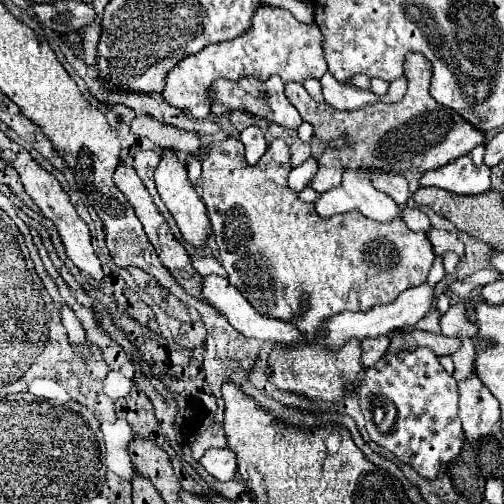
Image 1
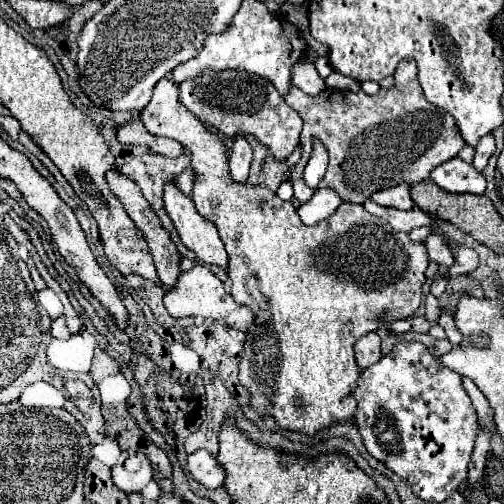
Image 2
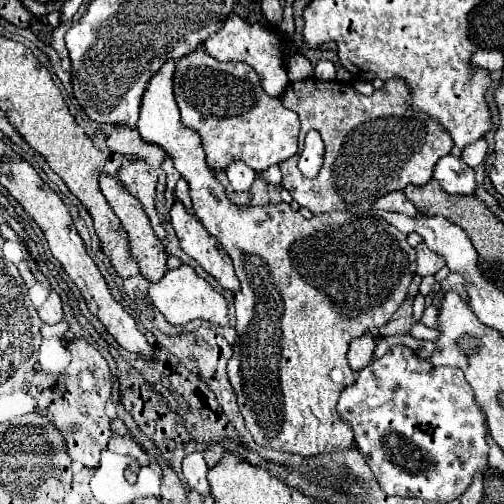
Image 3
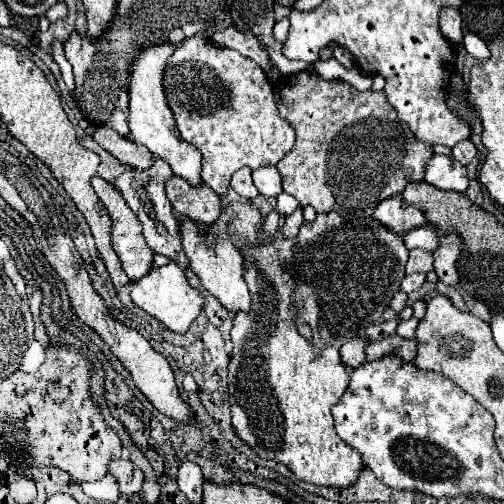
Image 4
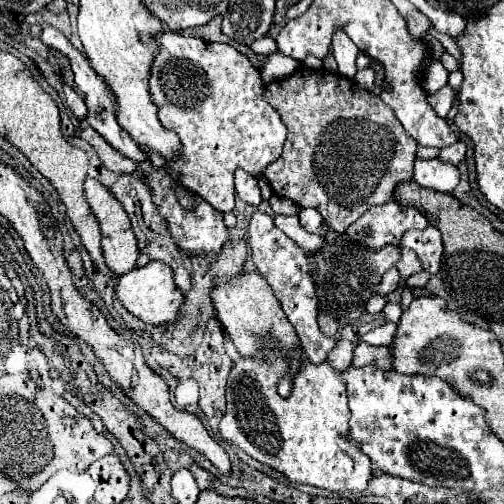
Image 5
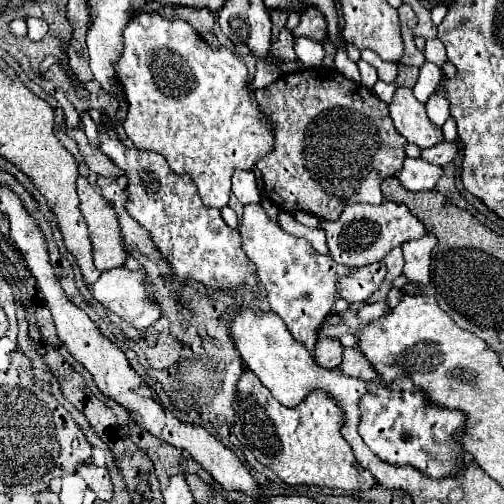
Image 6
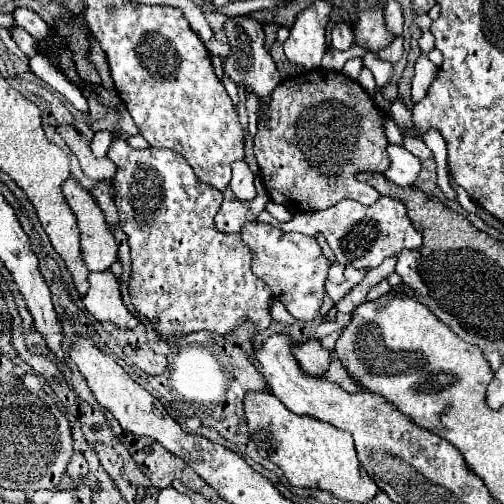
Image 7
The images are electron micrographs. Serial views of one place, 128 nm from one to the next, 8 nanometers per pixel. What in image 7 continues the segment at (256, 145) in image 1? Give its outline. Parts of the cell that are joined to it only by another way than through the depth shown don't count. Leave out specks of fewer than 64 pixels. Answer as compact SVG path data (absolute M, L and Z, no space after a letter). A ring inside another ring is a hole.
M246 162L232 164L232 180L230 188L238 200L252 200L256 196L254 190L254 174L246 166Z

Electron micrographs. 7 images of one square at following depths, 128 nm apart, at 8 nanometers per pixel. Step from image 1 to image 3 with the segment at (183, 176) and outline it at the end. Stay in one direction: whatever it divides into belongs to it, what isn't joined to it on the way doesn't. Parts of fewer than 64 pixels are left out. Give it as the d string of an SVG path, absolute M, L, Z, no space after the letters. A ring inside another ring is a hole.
M174 200L170 210L170 220L176 230L176 236L180 240L180 248L190 256L196 258L196 262L212 274L220 286L228 292L238 290L238 278L234 274L234 266L230 256L220 248L218 240L214 240L206 228L200 224L200 220L190 214L180 200Z

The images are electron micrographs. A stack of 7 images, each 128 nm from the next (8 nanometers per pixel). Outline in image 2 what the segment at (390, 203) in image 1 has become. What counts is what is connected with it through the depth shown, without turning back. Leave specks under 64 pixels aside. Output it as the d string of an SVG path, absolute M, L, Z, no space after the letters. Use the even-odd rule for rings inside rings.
M330 188L318 189L316 194L298 208L298 214L302 218L304 224L318 224L326 218L332 216L332 212L336 212L336 208L342 204L344 200ZM364 200L364 208L376 216L388 221L388 224L394 228L394 230L402 230L402 232L410 232L412 228L418 228L418 226L432 226L432 220L426 212L418 210L416 206L412 210L396 210L396 208L390 208L390 206L380 206L372 200Z

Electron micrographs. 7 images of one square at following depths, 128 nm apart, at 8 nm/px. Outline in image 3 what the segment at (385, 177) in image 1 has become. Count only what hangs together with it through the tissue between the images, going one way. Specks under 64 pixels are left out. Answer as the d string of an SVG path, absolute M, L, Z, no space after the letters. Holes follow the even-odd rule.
M396 190L396 192L390 192L382 198L378 198L374 202L376 208L382 208L382 210L388 210L388 212L402 212L402 214L408 214L408 216L416 216L416 208L414 204L406 198L404 192Z

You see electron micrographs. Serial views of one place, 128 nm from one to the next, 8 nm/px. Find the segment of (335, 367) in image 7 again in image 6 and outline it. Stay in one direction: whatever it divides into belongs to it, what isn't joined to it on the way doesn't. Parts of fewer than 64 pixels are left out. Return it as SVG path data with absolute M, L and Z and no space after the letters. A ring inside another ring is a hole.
M344 348L344 360L340 364L340 370L346 376L356 376L360 380L378 380L378 372L372 364L368 364L368 358L362 354L360 348Z

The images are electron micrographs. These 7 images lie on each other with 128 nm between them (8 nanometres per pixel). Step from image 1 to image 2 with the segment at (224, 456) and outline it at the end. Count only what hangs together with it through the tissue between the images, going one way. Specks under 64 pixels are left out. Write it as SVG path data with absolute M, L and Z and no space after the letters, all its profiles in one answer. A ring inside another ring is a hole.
M196 450L188 456L188 470L206 488L220 488L226 478L224 466L206 450Z

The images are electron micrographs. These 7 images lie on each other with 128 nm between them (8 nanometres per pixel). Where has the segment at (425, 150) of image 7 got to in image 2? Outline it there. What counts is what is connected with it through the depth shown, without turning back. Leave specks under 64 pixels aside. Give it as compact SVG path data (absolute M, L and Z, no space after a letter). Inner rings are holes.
M488 134L488 136L484 136L484 140L480 140L480 144L476 146L476 156L474 156L472 166L474 166L478 172L482 172L494 152L496 152L496 140L494 140L492 134Z

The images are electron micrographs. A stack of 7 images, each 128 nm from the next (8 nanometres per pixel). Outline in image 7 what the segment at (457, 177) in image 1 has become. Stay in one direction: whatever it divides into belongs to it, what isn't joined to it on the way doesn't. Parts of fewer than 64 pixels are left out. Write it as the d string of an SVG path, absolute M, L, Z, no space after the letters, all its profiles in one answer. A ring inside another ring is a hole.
M394 144L388 146L388 154L390 154L390 168L384 176L398 186L414 186L422 170L420 160L406 148Z

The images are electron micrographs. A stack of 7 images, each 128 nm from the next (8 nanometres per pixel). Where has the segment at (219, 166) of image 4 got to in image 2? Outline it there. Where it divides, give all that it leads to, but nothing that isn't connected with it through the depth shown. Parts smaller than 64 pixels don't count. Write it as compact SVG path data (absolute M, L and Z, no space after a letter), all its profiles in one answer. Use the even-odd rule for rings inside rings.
M234 70L234 72L206 72L200 80L186 80L180 88L180 102L204 124L214 126L224 136L254 134L270 148L276 158L288 158L298 144L302 130L300 116L284 102L274 84L262 76Z

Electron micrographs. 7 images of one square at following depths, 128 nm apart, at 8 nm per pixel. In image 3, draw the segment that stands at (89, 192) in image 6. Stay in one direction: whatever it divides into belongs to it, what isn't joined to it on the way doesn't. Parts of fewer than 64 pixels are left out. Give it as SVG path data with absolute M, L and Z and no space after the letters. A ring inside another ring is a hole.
M102 174L102 176L100 176L100 190L102 190L102 194L106 196L108 204L112 206L112 210L116 212L116 216L120 218L124 230L126 230L128 236L130 236L130 252L132 252L132 256L136 256L136 260L138 260L138 264L140 264L142 276L148 278L150 282L160 280L160 278L164 276L164 272L168 270L168 268L166 268L168 254L166 254L166 248L164 248L164 244L160 242L160 238L154 234L154 230L152 230L152 226L150 226L150 220L148 220L148 216L146 216L142 204L136 202L136 198L120 184L120 180L118 180L116 176Z

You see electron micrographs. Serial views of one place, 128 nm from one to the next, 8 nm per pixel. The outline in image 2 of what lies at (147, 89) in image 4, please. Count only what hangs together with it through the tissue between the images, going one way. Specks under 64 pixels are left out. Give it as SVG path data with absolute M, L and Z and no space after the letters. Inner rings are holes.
M168 78L160 80L160 84L156 84L154 88L154 96L150 100L150 104L142 110L142 122L144 126L148 128L148 132L156 134L156 136L166 136L166 138L174 138L178 140L184 148L190 150L192 154L192 168L196 172L196 182L194 182L194 190L192 190L192 200L198 208L198 212L208 218L210 222L216 224L218 228L218 234L226 246L226 254L228 254L228 276L232 280L232 290L230 294L234 296L234 300L238 304L246 304L254 314L256 314L256 328L252 328L252 332L248 332L248 340L244 344L244 356L240 360L240 382L250 390L252 394L252 406L256 406L260 410L260 414L272 414L278 424L282 428L290 428L290 430L300 430L300 432L306 432L306 434L314 434L316 430L320 430L322 426L328 426L330 422L334 420L350 420L354 418L356 414L356 400L352 396L352 390L358 386L358 380L360 380L360 368L356 364L356 358L354 358L354 344L366 336L368 332L372 330L378 330L380 324L376 324L376 316L386 310L386 312L392 312L392 316L398 316L398 318L406 318L406 316L412 316L420 302L422 302L422 284L426 282L426 268L428 268L428 248L424 242L412 242L410 236L406 232L396 232L388 226L386 220L376 220L374 216L370 216L368 212L364 212L362 204L348 204L344 202L336 214L332 218L328 218L326 222L320 222L316 226L306 226L296 208L292 206L292 202L284 202L276 196L276 192L272 192L268 186L252 186L252 184L246 184L246 182L236 182L230 174L230 154L224 146L224 142L208 132L204 128L204 124L200 120L196 120L196 116L192 116L192 112L188 112L180 100L178 100L178 86L172 84Z

